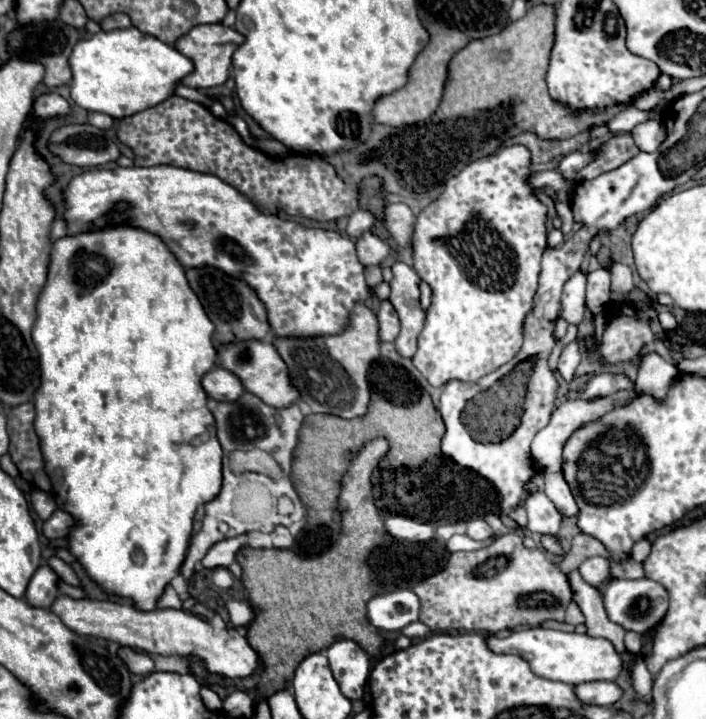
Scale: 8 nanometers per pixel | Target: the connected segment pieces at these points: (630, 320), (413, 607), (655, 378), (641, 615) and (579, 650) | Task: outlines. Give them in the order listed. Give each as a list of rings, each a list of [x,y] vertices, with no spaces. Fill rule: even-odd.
[[[614,317],[610,319],[602,345],[594,343],[594,349],[610,363],[632,361],[642,355],[642,347],[654,339],[650,325],[634,317]]]
[[[396,589],[376,595],[366,603],[368,621],[380,631],[400,631],[418,621],[420,599],[410,589]]]
[[[646,353],[642,357],[642,365],[638,369],[636,379],[636,393],[650,393],[656,399],[664,399],[672,379],[678,375],[678,369],[664,361],[658,353]]]
[[[646,577],[638,579],[638,581],[616,579],[606,587],[602,599],[604,599],[608,619],[618,623],[626,631],[636,631],[636,633],[646,633],[646,631],[654,629],[660,623],[660,619],[664,617],[666,607],[668,607],[666,589],[660,583],[656,583],[652,579],[646,579]]]
[[[530,627],[530,629],[514,631],[506,639],[498,639],[496,635],[492,635],[488,637],[488,645],[496,653],[520,655],[522,659],[530,663],[532,671],[538,677],[544,677],[550,681],[562,681],[570,685],[578,685],[586,681],[612,681],[622,671],[622,659],[614,651],[612,643],[608,639],[594,639],[590,635]]]

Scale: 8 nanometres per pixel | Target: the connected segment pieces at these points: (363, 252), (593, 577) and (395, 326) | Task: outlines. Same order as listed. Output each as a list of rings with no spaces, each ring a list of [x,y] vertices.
[[[364,233],[362,237],[356,239],[356,251],[362,265],[380,265],[390,255],[392,249],[380,237]]]
[[[592,557],[592,559],[586,559],[580,567],[578,567],[578,573],[582,575],[582,579],[588,583],[588,585],[598,585],[602,583],[604,579],[608,579],[608,573],[610,573],[610,563],[608,559],[604,557]]]
[[[382,301],[376,313],[378,319],[378,337],[380,341],[394,341],[400,333],[400,319],[390,301]]]

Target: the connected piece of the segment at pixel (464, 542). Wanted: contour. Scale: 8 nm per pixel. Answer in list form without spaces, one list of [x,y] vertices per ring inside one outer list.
[[[454,535],[450,541],[448,541],[448,551],[476,551],[476,549],[482,549],[482,547],[488,547],[496,537],[490,537],[490,539],[484,539],[480,543],[472,543],[470,537],[466,535]]]

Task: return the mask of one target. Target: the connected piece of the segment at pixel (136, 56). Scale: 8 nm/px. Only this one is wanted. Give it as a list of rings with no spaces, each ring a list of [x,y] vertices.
[[[136,27],[114,29],[108,33],[100,31],[78,41],[72,47],[68,65],[72,71],[70,97],[74,103],[86,111],[106,113],[114,119],[122,119],[162,103],[172,95],[178,81],[194,71],[188,57],[156,37],[144,35]]]

